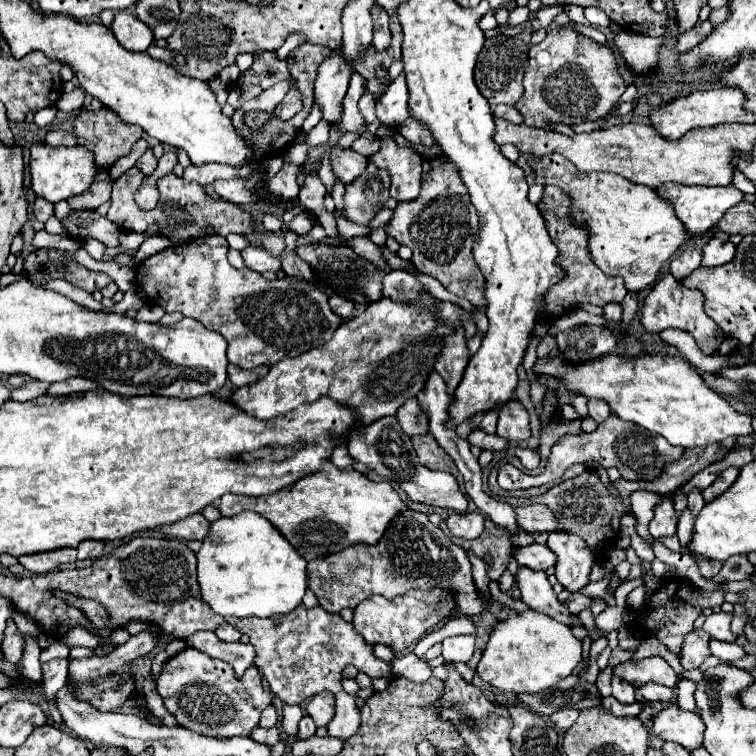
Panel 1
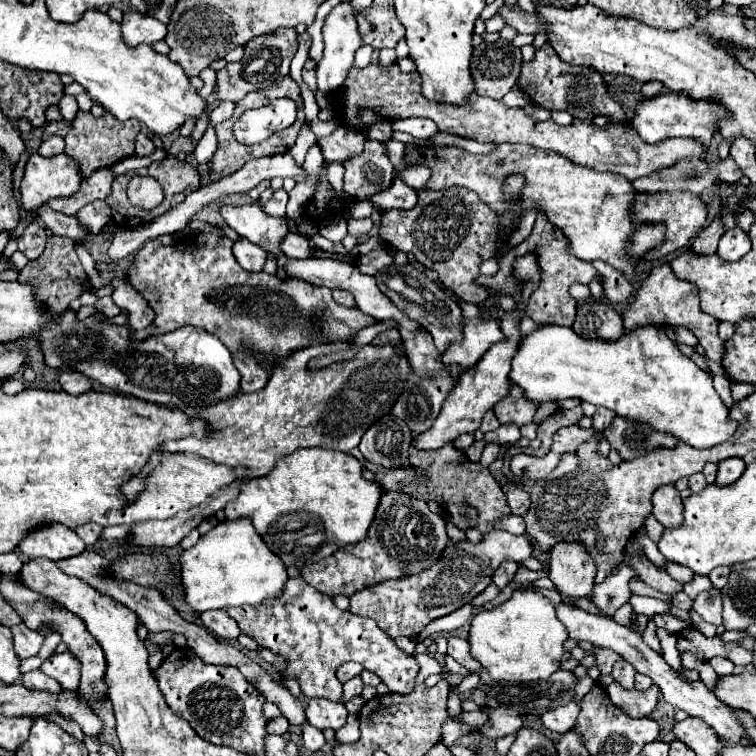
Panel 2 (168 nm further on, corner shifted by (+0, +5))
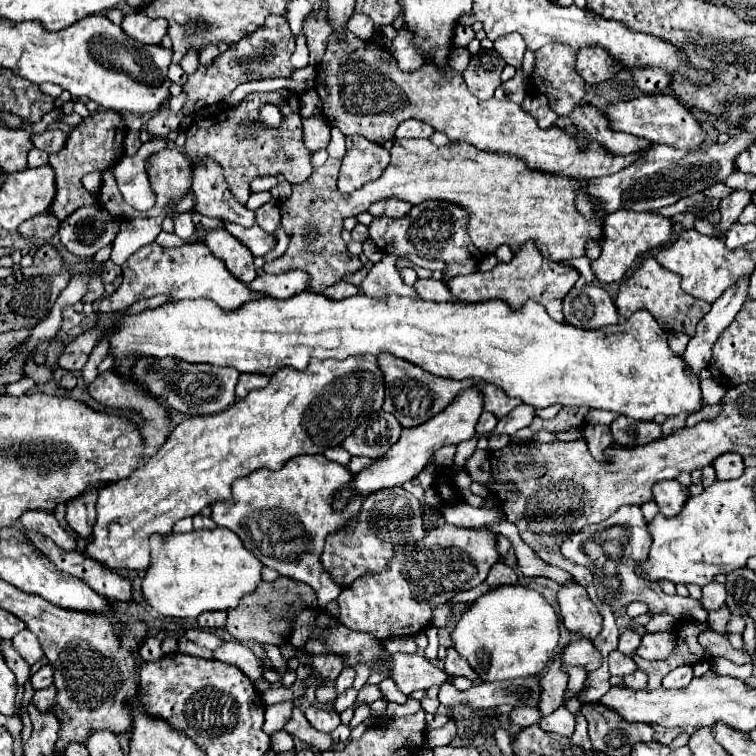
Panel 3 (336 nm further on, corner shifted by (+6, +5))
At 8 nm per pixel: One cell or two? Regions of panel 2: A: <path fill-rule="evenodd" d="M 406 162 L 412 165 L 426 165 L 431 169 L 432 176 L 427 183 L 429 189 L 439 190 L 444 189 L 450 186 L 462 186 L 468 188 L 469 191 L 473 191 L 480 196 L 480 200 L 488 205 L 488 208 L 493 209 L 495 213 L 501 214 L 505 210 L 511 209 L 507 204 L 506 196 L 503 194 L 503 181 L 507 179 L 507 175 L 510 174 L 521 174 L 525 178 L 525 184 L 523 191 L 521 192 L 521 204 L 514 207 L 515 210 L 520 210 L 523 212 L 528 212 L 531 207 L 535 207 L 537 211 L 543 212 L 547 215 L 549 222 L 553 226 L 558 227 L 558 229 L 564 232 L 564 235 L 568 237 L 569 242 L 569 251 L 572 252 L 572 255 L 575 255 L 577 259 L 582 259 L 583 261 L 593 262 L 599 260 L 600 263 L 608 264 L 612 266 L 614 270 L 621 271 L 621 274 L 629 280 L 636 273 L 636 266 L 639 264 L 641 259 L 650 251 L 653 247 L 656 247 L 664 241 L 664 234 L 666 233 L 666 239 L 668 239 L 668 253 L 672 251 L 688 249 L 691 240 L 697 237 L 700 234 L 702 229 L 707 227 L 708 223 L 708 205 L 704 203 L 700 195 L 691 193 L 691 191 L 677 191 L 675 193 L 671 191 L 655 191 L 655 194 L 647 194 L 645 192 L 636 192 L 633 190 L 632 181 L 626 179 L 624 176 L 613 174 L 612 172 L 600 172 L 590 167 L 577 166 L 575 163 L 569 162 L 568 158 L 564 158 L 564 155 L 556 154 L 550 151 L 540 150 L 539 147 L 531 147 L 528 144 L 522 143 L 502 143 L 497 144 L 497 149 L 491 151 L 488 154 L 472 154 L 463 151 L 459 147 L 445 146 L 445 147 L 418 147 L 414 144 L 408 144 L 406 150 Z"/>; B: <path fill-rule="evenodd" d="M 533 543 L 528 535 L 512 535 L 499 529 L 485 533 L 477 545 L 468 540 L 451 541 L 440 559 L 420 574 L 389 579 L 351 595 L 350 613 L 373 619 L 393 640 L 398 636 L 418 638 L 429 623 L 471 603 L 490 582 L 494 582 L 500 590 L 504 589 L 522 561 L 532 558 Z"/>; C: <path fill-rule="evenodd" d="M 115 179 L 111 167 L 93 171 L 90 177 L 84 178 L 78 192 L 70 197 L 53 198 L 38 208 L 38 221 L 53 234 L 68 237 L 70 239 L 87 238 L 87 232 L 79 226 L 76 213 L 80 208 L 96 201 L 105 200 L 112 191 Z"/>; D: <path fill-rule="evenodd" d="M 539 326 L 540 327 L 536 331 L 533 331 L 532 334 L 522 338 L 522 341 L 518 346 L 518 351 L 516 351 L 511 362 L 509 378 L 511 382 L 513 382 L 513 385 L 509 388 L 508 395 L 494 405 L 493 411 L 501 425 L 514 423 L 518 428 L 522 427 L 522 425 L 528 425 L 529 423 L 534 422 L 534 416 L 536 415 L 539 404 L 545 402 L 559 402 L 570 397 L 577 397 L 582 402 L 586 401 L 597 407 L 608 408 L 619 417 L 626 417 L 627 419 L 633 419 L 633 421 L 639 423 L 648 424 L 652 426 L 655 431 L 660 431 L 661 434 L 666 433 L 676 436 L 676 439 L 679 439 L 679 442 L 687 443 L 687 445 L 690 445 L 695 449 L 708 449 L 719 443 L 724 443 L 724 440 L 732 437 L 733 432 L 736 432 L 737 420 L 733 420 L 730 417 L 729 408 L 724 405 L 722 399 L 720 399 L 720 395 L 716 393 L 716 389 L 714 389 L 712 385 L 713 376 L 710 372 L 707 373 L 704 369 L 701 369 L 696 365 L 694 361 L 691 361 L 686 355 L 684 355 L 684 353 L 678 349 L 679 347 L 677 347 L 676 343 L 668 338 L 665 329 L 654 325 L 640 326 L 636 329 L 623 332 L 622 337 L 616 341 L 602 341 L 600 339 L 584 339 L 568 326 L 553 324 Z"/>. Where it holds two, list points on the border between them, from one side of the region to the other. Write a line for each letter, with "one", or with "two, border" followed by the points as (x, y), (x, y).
A: two, border (637, 192), (632, 200), (632, 219), (637, 223), (659, 221), (664, 226), (665, 232)
B: two, border (519, 564), (513, 559), (504, 560), (491, 576), (492, 581)
C: two, border (46, 204), (62, 213), (74, 216)
D: two, border (513, 384), (516, 384), (526, 396), (538, 404)

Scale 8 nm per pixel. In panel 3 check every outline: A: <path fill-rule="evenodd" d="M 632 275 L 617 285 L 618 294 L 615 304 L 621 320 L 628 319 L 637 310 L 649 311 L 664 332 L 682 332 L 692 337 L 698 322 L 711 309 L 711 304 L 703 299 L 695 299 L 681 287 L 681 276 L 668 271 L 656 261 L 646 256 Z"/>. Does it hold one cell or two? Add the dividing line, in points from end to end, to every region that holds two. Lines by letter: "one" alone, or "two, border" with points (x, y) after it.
A: one

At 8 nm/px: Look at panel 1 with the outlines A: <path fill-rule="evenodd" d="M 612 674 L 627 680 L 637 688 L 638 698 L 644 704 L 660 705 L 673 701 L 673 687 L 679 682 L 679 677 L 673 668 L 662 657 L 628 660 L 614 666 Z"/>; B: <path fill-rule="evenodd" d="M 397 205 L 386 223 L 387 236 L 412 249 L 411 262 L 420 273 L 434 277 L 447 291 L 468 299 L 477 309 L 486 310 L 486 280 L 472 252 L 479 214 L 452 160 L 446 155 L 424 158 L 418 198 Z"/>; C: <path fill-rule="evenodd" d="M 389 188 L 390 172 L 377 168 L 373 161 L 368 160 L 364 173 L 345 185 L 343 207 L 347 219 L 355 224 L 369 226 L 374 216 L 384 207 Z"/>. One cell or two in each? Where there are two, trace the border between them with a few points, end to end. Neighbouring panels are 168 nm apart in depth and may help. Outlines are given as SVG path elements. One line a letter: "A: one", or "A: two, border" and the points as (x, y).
A: two, border (637, 688), (648, 682), (662, 683), (671, 688)
B: one
C: one

